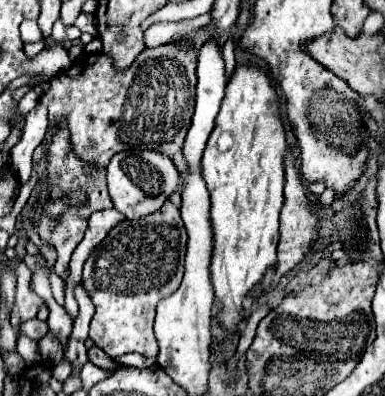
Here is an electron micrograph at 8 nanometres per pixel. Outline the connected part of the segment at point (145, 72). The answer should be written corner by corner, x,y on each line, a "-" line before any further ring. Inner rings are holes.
173,43
161,45
157,49
145,49
125,73
117,71
107,55
85,53
77,63
51,79
51,89
39,101
49,107
49,121
53,123
49,127
50,132
56,130
61,117
67,117
67,127
71,131
71,143
75,153
81,159
95,163
97,167
105,167
109,159
119,151
137,149
141,141
141,149
155,149
169,155
177,165
179,173
187,173
187,161
183,161
183,141
195,111
195,67
197,53

